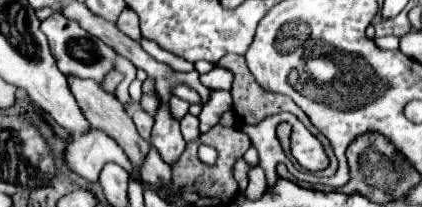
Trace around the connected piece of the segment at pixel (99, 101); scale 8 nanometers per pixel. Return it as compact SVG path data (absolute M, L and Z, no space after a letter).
M67 78L69 80L69 88L71 88L71 94L75 96L85 120L93 126L93 128L101 128L103 132L107 132L111 138L117 140L117 144L123 148L123 152L127 154L127 158L137 166L141 168L143 166L143 160L147 158L149 154L149 142L139 138L139 132L135 130L135 124L131 120L131 116L125 112L123 104L113 96L113 94L107 94L103 90L99 90L99 84L97 82L91 82L87 78Z

